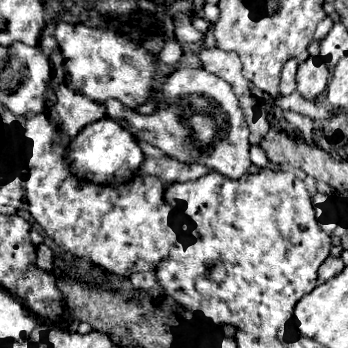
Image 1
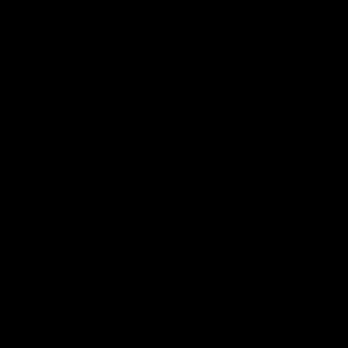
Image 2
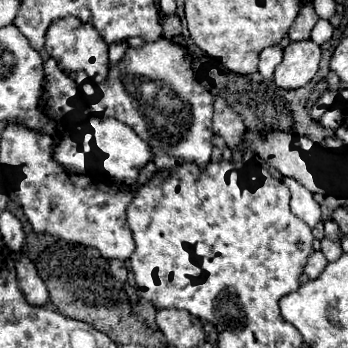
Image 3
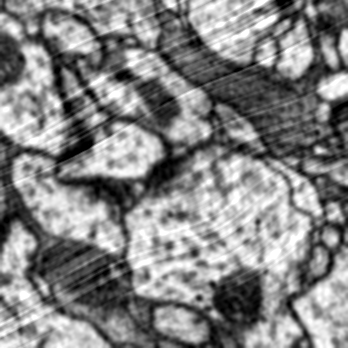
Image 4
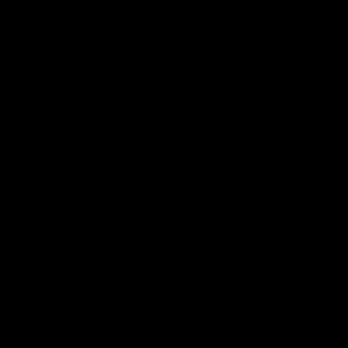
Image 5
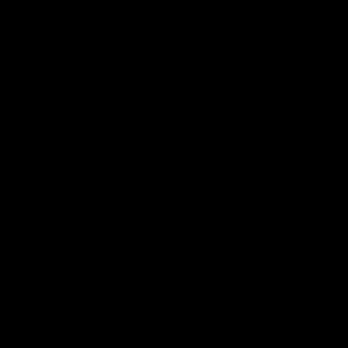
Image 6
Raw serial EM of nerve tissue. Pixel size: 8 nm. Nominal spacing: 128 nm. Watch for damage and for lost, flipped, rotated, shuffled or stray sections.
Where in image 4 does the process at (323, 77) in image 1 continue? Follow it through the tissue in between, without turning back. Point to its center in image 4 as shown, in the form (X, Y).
(297, 50)

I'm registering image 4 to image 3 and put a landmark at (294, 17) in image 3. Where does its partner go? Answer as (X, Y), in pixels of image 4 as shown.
(287, 13)

